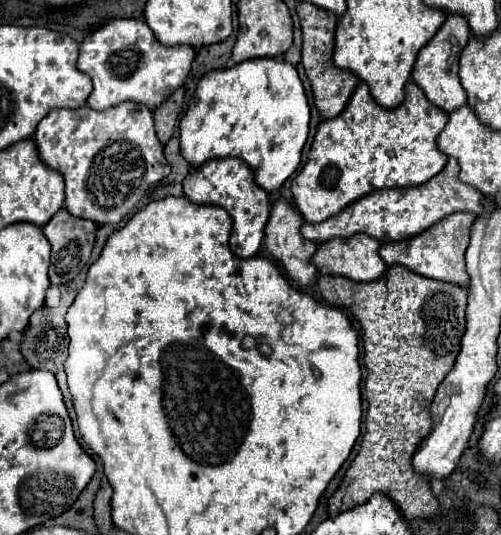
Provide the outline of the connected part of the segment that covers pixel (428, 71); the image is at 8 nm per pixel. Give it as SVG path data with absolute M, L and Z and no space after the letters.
M448 16L442 28L436 32L436 36L416 56L416 62L412 68L412 80L424 90L426 98L434 106L442 108L444 112L454 112L466 102L466 92L458 78L458 58L462 50L466 48L468 40L470 40L470 34L468 34L468 24L464 22L464 18Z

